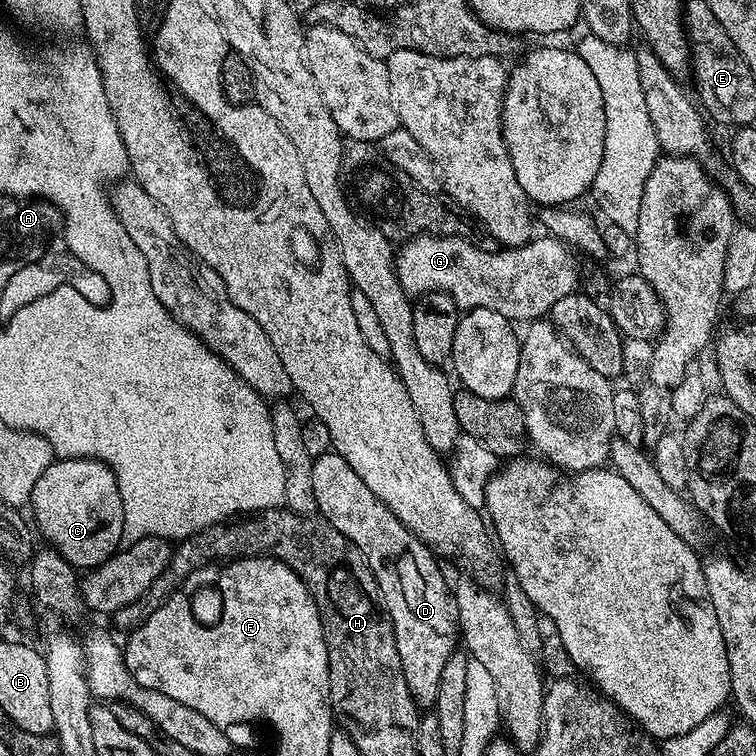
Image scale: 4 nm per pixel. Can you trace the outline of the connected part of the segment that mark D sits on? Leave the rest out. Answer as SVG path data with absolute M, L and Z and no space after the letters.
M329 450L313 459L312 477L316 512L328 520L334 530L346 534L346 538L350 538L350 542L358 546L358 550L367 560L368 569L376 580L382 607L394 626L394 638L398 646L398 658L402 658L402 674L406 674L406 686L410 686L410 694L417 706L424 710L431 709L438 698L438 682L442 679L446 658L457 651L460 636L456 597L436 565L437 557L427 544L422 543L409 528L402 526L398 518L394 518L392 511L379 498L370 494L366 482L362 482L362 478L358 478L358 474L350 470L350 462L342 459L336 451Z

